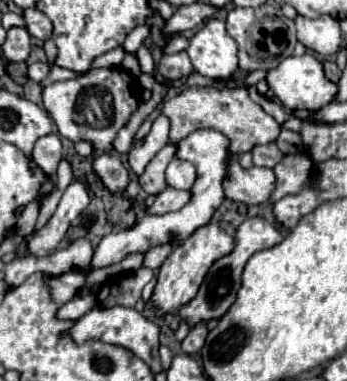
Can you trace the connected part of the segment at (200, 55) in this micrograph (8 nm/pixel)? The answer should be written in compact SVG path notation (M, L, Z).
M208 19L186 49L194 71L210 79L230 79L238 69L236 41L226 33L224 21Z

